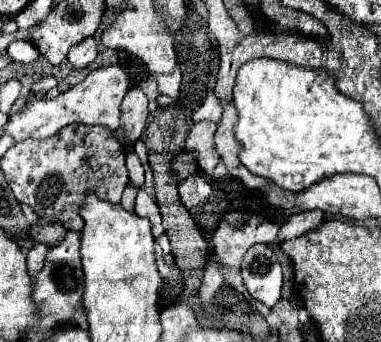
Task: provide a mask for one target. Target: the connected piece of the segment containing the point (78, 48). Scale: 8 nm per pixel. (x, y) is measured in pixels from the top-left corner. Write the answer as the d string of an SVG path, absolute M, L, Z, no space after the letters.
M94 38L82 40L80 44L72 46L72 50L68 52L68 60L70 60L70 64L76 66L76 68L86 68L86 66L90 66L90 64L96 60L96 56L98 56L98 48L96 48Z

